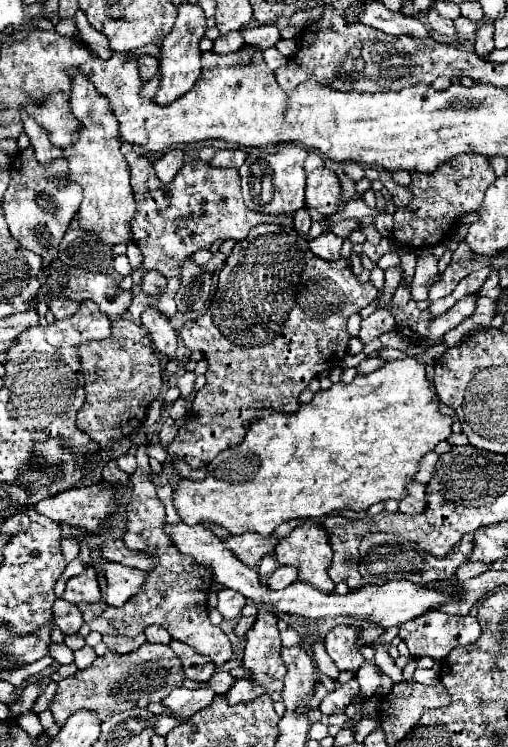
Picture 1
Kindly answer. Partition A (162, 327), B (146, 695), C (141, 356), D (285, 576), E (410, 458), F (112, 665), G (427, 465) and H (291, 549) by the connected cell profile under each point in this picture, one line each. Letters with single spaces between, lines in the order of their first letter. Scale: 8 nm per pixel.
A
B F
C
D
E
G
H

